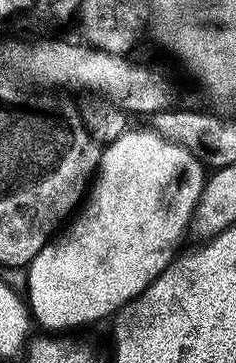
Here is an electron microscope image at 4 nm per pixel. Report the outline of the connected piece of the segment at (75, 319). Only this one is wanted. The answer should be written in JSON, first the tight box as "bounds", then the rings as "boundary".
{"bounds":[26,127,206,333],"boundary":[[[145,127],[127,129],[101,150],[100,166],[82,206],[67,224],[68,232],[59,238],[53,237],[28,264],[26,302],[37,328],[44,327],[40,329],[48,333],[72,333],[75,327],[96,323],[99,319],[111,320],[120,308],[161,278],[177,258],[180,242],[184,234],[189,234],[192,214],[204,188],[206,167],[190,149],[171,143],[155,129]]]}

